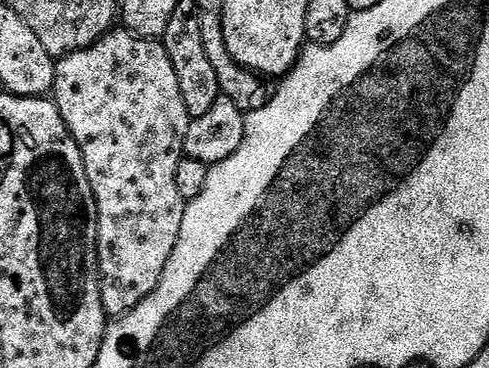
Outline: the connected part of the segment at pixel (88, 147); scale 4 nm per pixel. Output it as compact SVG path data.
M110 30L103 39L96 40L91 46L60 57L55 64L51 93L67 130L73 135L83 154L83 166L87 170L87 178L91 182L91 190L97 203L97 271L101 273L101 301L105 307L105 315L109 318L120 318L135 310L135 306L139 306L139 302L146 300L159 286L163 270L167 270L167 262L171 262L171 254L179 242L179 230L183 226L187 203L183 194L179 194L179 186L175 186L175 170L179 170L179 162L185 156L185 139L191 119L187 114L187 106L183 106L179 78L175 78L175 66L171 66L171 58L164 43L160 39L149 40L146 36L136 36L128 30L117 31Z

